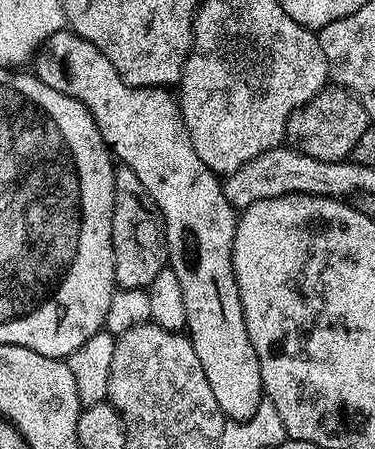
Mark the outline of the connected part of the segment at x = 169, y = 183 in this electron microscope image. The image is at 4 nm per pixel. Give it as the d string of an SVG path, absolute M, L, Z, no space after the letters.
M70 28L58 30L44 46L50 49L50 55L39 53L33 59L33 73L41 82L48 84L48 88L56 88L56 92L64 92L64 96L72 96L85 104L100 136L106 141L107 147L112 148L113 157L121 165L132 168L136 176L140 176L140 184L148 188L148 196L156 200L158 211L166 224L166 248L172 252L168 266L180 280L184 309L187 312L185 329L192 348L196 348L200 368L204 368L204 376L208 376L208 384L227 419L248 421L256 415L264 395L260 360L256 356L256 348L252 348L252 340L248 340L248 328L242 315L242 301L234 275L232 252L236 210L230 207L231 199L219 175L210 170L208 164L200 160L200 156L196 156L196 148L192 148L192 136L184 124L177 97L169 89L160 86L129 86L118 75L118 70L110 63L108 56L96 48L96 44L84 40Z

